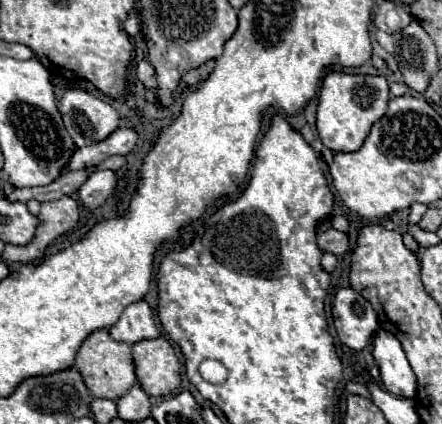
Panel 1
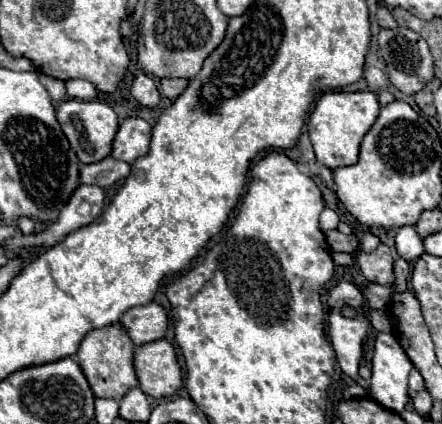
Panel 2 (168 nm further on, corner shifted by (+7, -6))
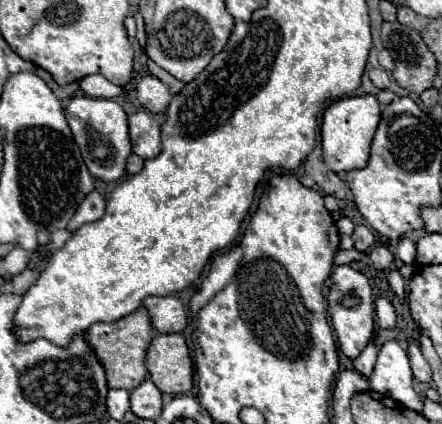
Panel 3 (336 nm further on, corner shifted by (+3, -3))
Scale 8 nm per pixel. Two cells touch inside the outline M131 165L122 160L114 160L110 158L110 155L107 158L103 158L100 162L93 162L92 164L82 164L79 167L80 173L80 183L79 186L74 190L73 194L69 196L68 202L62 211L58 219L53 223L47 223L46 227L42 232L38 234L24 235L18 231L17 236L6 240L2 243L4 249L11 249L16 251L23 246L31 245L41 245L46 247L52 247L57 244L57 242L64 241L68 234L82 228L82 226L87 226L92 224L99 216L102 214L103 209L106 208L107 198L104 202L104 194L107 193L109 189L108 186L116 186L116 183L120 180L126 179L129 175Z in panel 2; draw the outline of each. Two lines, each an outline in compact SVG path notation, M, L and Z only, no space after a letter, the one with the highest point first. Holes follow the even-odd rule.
M108 155L100 162L82 164L79 167L80 183L97 184L97 186L108 190L108 186L113 185L114 188L118 181L126 179L130 169L130 164L122 162L122 160L114 160Z
M82 184L69 196L68 202L58 219L53 223L47 223L42 232L38 234L24 235L18 231L17 236L2 243L4 249L16 251L23 246L41 245L52 247L57 242L64 241L68 234L92 224L106 208L107 198L104 202L104 194L107 190L97 184Z

